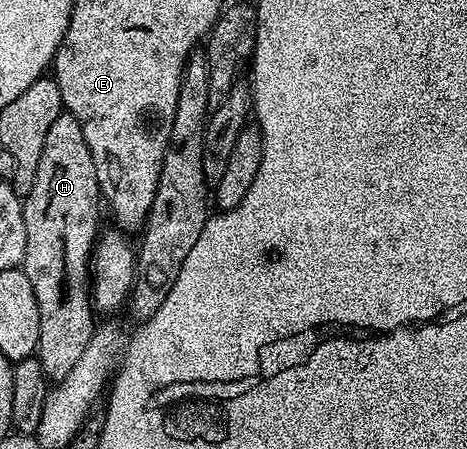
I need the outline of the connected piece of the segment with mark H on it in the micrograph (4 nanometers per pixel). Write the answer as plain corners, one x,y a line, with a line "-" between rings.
64,110
48,126
44,150
40,150
38,167
33,169
32,176
30,193
25,193
22,205
26,249
21,267
28,282
32,282
32,294
36,294
36,306
40,310
36,355
47,381
57,382
68,378
72,366
80,362
80,354
88,350
96,336
96,309
90,295
90,257
100,235
100,193
92,150
84,142
81,122
72,113

